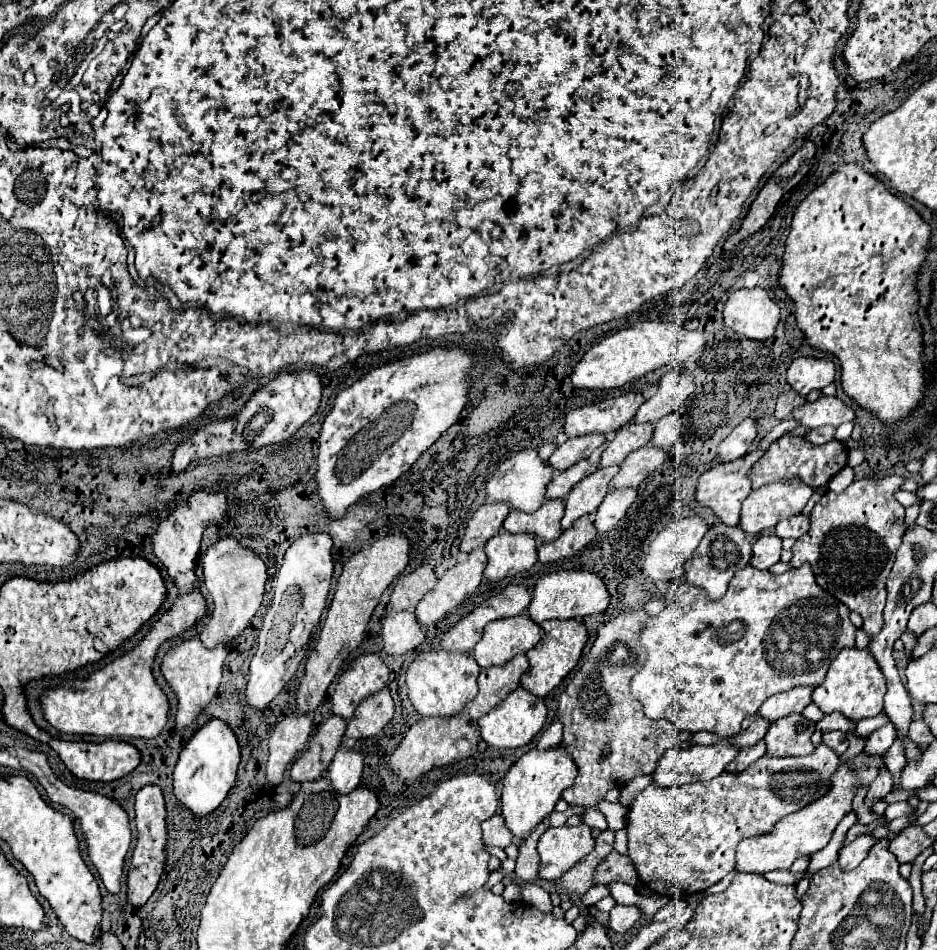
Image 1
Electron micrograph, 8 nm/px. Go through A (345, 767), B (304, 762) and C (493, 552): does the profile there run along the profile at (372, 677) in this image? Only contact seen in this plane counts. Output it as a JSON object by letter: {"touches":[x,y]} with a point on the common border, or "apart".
{"A":"apart","B":{"touches":[341,716]},"C":"apart"}

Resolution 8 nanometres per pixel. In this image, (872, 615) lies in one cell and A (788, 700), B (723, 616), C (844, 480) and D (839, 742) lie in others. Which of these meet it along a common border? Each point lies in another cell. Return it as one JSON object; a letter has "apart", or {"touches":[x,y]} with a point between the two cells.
{"A":"apart","B":{"touches":[821,586]},"C":{"touches":[842,491]},"D":"apart"}

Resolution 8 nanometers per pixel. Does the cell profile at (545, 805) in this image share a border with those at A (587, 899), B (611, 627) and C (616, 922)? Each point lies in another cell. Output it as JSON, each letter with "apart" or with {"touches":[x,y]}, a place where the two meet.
{"A":"apart","B":{"touches":[574,764]},"C":"apart"}

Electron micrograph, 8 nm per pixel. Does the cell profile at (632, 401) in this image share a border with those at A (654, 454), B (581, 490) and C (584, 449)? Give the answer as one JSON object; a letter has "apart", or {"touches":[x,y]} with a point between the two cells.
{"A":"apart","B":"apart","C":{"touches":[589,433]}}

